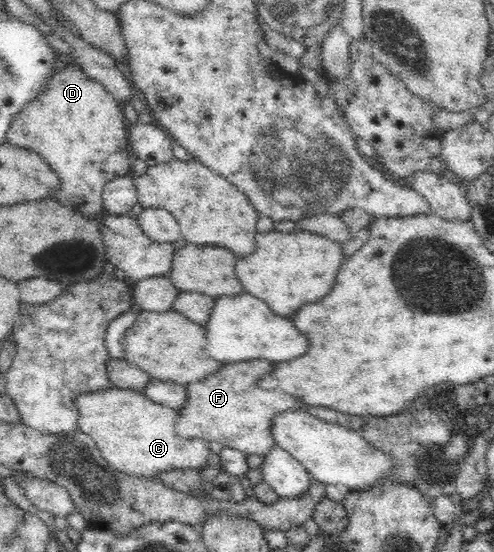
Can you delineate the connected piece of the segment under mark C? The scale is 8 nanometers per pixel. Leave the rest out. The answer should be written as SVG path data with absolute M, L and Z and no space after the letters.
M107 388L106 391L85 393L75 399L78 406L79 431L95 441L107 463L117 471L156 479L159 474L174 470L199 469L207 465L209 441L183 438L176 433L181 419L178 410L159 405L143 391Z

